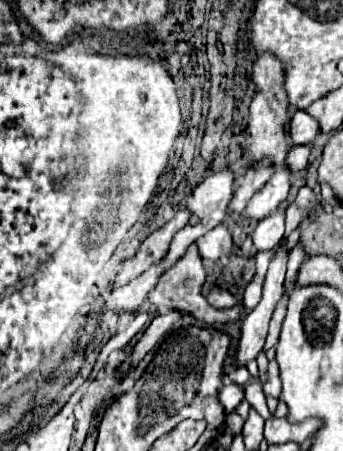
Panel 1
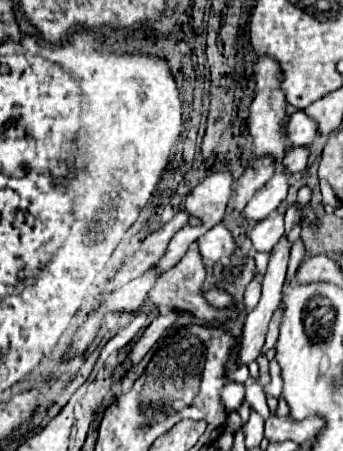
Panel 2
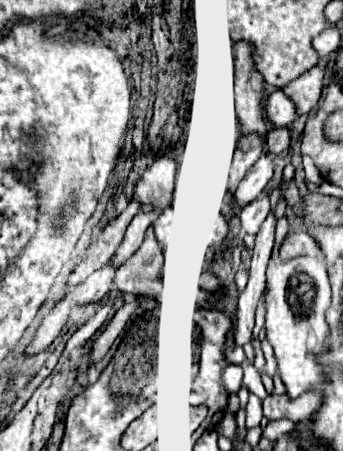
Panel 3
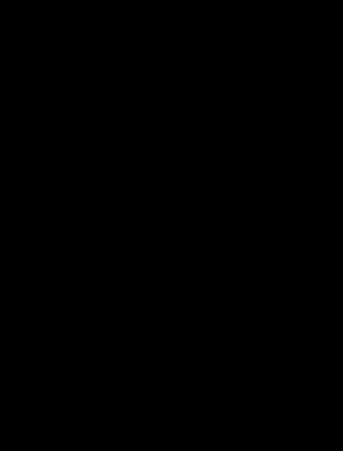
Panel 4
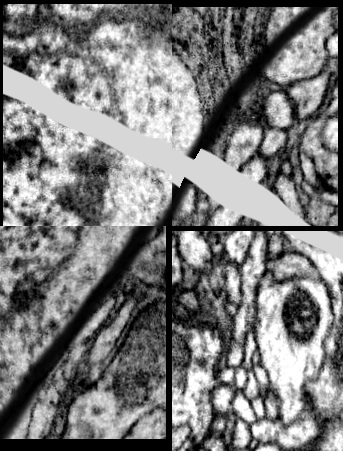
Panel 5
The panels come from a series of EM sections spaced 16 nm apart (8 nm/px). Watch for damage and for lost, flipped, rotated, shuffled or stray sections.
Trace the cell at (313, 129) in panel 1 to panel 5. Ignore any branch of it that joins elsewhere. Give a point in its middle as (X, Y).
(279, 113)

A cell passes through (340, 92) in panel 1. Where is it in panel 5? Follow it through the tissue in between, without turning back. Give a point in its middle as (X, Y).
(308, 95)

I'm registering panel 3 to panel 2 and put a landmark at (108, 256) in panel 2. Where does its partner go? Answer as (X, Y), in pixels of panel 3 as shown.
(73, 247)

